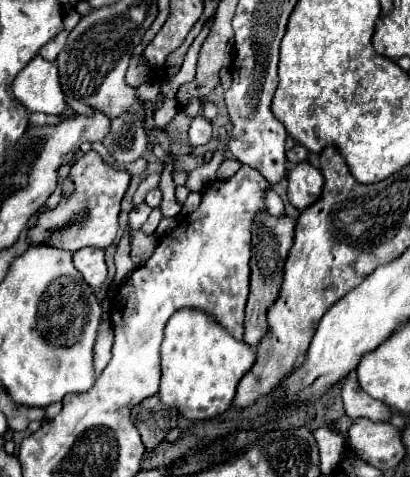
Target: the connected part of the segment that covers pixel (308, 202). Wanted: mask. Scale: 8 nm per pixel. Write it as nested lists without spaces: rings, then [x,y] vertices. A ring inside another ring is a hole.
[[[300,162],[296,164],[294,170],[288,172],[288,198],[290,204],[300,212],[312,206],[320,198],[322,186],[324,186],[324,176],[310,162]]]

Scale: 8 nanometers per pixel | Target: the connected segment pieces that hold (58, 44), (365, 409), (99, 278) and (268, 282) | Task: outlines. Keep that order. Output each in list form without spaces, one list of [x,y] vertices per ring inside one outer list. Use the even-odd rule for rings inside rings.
[[[62,30],[60,34],[56,34],[50,42],[46,42],[42,48],[40,48],[40,56],[44,56],[46,60],[50,60],[50,62],[54,62],[56,60],[56,56],[58,56],[58,52],[64,48],[64,44],[66,44],[66,38],[68,38],[68,32],[66,30]]]
[[[354,372],[342,382],[342,400],[344,400],[346,414],[350,418],[370,418],[376,422],[390,420],[390,410],[384,406],[384,402],[374,400],[360,388]]]
[[[80,248],[74,252],[74,266],[82,274],[82,278],[98,290],[108,274],[106,262],[104,262],[104,250],[102,248]]]
[[[268,212],[256,216],[252,224],[252,280],[250,280],[250,298],[246,304],[246,332],[244,342],[256,348],[256,344],[268,334],[268,308],[278,300],[282,276],[284,276],[284,262],[288,258],[290,246],[294,242],[294,220],[288,216],[274,218]]]

